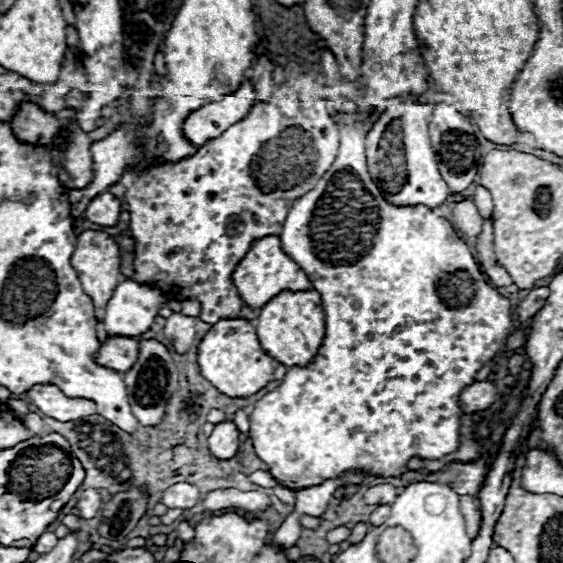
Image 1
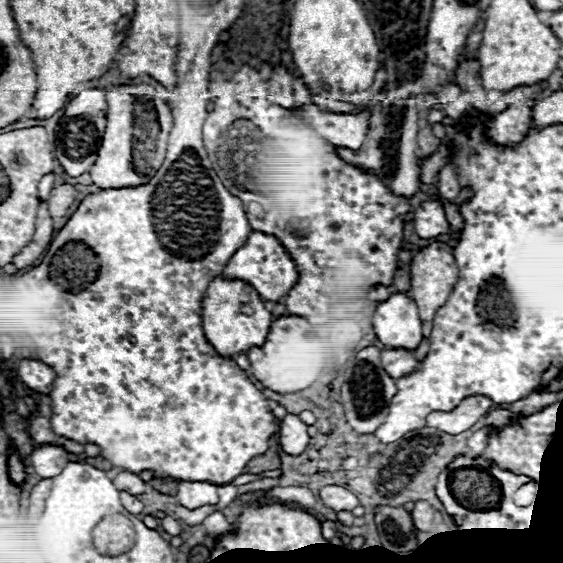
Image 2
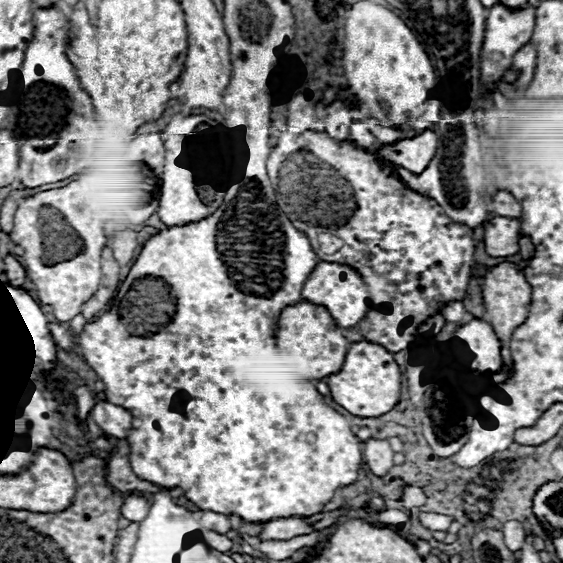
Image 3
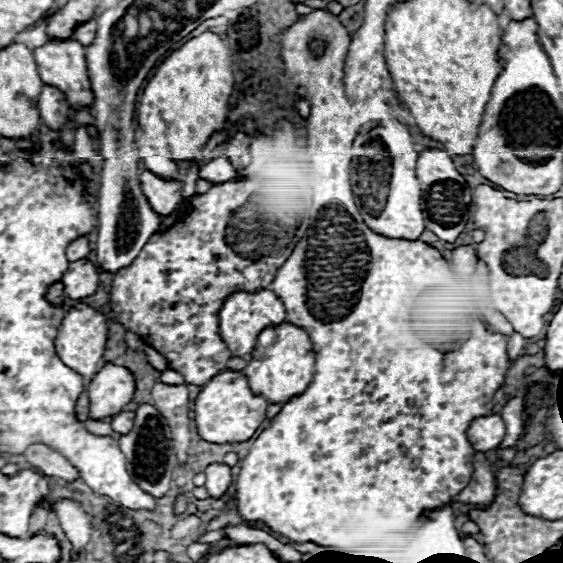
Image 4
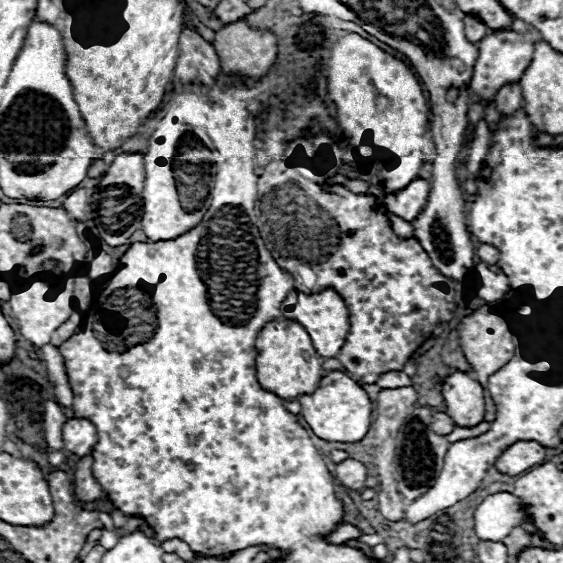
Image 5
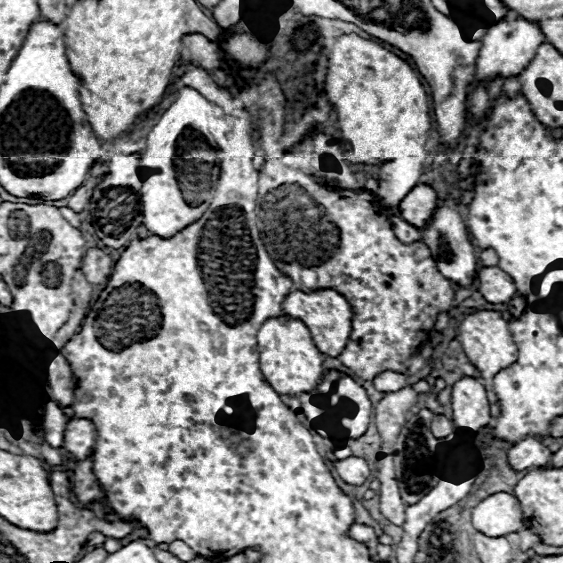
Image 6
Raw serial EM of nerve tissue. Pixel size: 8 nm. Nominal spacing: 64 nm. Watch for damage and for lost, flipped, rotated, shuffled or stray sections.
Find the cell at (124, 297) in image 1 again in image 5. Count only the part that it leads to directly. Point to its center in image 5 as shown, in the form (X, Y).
(463, 397)

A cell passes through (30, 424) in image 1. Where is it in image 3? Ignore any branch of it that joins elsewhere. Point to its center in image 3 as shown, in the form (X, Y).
(559, 459)

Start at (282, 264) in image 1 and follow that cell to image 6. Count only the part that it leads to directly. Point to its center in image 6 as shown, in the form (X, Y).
(325, 313)

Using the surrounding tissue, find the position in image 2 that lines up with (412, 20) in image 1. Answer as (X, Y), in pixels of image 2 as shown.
(134, 7)

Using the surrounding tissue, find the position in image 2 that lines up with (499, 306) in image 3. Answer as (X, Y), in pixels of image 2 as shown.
(427, 289)

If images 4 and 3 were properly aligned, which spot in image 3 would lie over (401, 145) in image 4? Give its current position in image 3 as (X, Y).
(178, 126)

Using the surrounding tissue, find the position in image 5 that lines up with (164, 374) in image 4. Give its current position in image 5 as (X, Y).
(401, 375)

